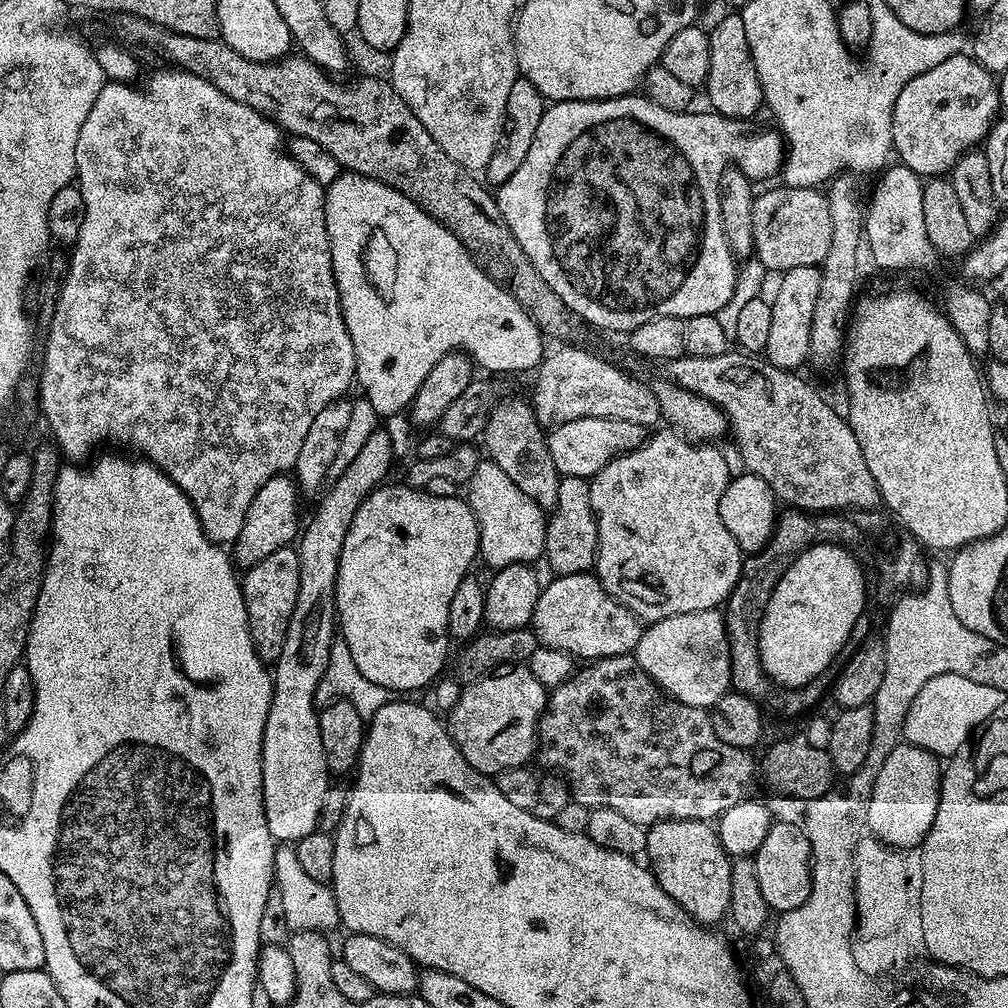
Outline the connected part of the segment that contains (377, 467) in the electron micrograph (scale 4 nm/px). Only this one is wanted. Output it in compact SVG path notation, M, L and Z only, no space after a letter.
M377 428L362 446L362 450L349 461L334 486L319 502L309 524L303 527L296 549L299 554L299 586L295 599L294 614L288 623L282 653L274 662L272 670L273 690L270 710L263 734L261 756L263 774L263 804L267 816L267 829L275 841L295 844L317 829L330 789L330 774L322 750L319 713L316 707L316 688L329 664L332 641L336 638L335 582L337 566L340 564L341 548L349 530L349 524L357 512L361 499L381 483L392 464L392 440L383 428Z

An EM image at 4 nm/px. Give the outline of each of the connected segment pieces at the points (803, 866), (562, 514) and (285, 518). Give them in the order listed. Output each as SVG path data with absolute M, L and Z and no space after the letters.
M773 823L770 834L766 834L766 842L762 842L754 859L758 870L758 886L762 886L762 898L766 898L773 913L789 912L808 900L812 889L812 851L803 827Z
M561 476L558 486L558 502L551 509L544 535L543 559L553 568L556 576L569 576L588 572L596 562L596 515L590 502L590 484L582 476Z
M281 474L270 477L260 487L258 494L254 494L254 502L250 502L248 513L242 522L242 530L234 542L234 549L236 548L234 560L241 569L247 570L253 568L255 564L262 562L262 558L270 558L270 554L274 554L274 550L289 547L297 539L298 533L302 528L302 520L300 522L300 516L296 513L296 492L298 493L298 485L295 479L291 475Z

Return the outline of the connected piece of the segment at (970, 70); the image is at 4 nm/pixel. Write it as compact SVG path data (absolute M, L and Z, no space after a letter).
M968 54L946 58L934 70L926 70L926 74L918 74L898 94L898 102L892 111L892 142L896 148L899 163L914 170L921 178L940 178L951 173L954 167L967 152L973 151L976 144L985 139L997 123L1000 107L1000 89L998 80L993 73L983 67L975 58Z

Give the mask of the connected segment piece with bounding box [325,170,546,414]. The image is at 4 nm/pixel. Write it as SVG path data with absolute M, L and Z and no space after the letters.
M341 171L340 177L334 183L327 185L325 191L325 226L329 236L329 249L332 252L333 274L340 295L340 309L356 355L354 380L358 388L360 384L361 390L364 391L361 392L363 399L375 404L377 413L396 412L400 404L411 403L418 394L426 374L430 374L430 370L434 370L434 366L442 362L442 358L457 350L467 354L479 367L481 364L488 372L524 372L527 368L532 370L539 365L546 352L546 347L544 348L546 340L530 313L517 302L507 287L501 286L480 267L473 253L464 247L464 243L445 224L435 220L429 212L421 210L404 192L394 190L374 178L366 178L357 172Z

